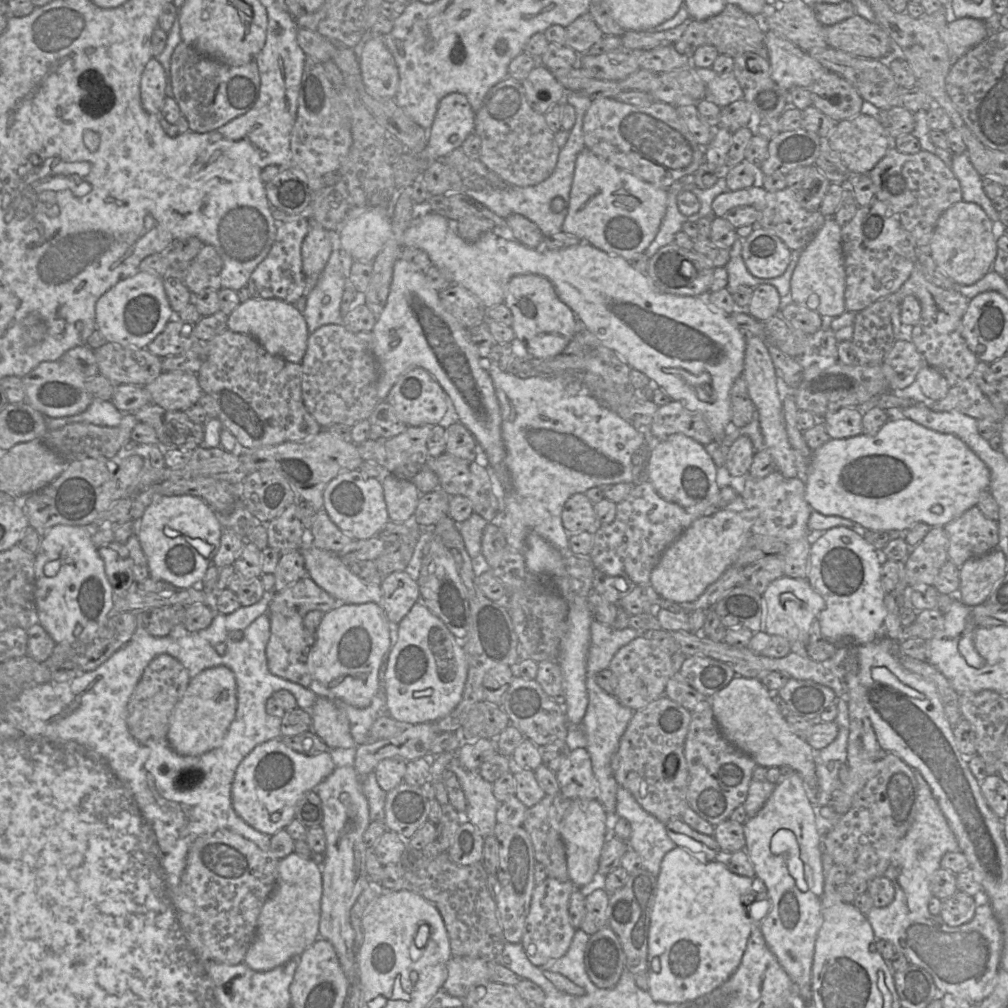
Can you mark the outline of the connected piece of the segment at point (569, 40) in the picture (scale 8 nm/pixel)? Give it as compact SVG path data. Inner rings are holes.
M587 12L566 27L566 44L579 55L584 54L603 36L590 12Z

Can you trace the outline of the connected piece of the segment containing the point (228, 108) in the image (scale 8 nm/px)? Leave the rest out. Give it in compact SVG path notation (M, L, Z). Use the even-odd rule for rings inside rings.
M180 42L171 57L173 98L196 133L216 130L248 112L260 91L260 75L255 61L243 66L229 66L205 56L192 46Z

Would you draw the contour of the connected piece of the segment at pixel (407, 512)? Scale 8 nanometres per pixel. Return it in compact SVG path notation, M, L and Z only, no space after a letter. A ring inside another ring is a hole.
M387 471L380 480L382 481L389 520L396 523L411 520L420 494L415 484L411 480L396 477Z

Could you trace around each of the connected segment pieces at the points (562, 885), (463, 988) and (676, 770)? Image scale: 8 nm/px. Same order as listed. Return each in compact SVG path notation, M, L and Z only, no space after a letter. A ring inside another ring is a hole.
M549 877L535 886L521 940L525 954L533 965L543 966L567 952L575 934L568 914L570 896L575 889L570 880L559 881Z
M452 956L447 964L447 979L442 990L452 997L464 998L473 985L489 979L488 962L478 958Z
M662 695L633 712L619 748L611 759L611 769L618 785L627 789L645 811L663 824L681 819L682 812L689 806L689 772L684 744L690 722L690 711Z

